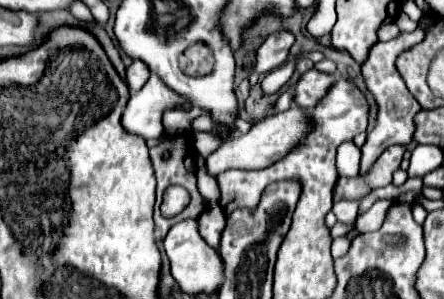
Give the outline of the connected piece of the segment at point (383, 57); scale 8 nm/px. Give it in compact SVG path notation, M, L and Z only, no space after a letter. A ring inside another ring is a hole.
M418 24L417 29L411 31L411 33L399 33L395 39L391 39L387 43L375 43L371 47L371 51L369 51L367 61L361 65L361 75L365 79L365 85L367 85L369 93L373 93L373 97L377 101L377 123L375 123L373 131L367 135L365 145L361 147L361 169L359 169L359 177L373 167L375 159L387 147L391 147L391 145L407 145L413 139L413 131L415 131L413 117L415 117L417 111L421 111L421 105L409 93L405 81L399 77L399 71L395 67L395 59L403 51L407 51L413 45L417 45L419 41L423 41L423 37L425 37L425 31L423 31L423 26Z

